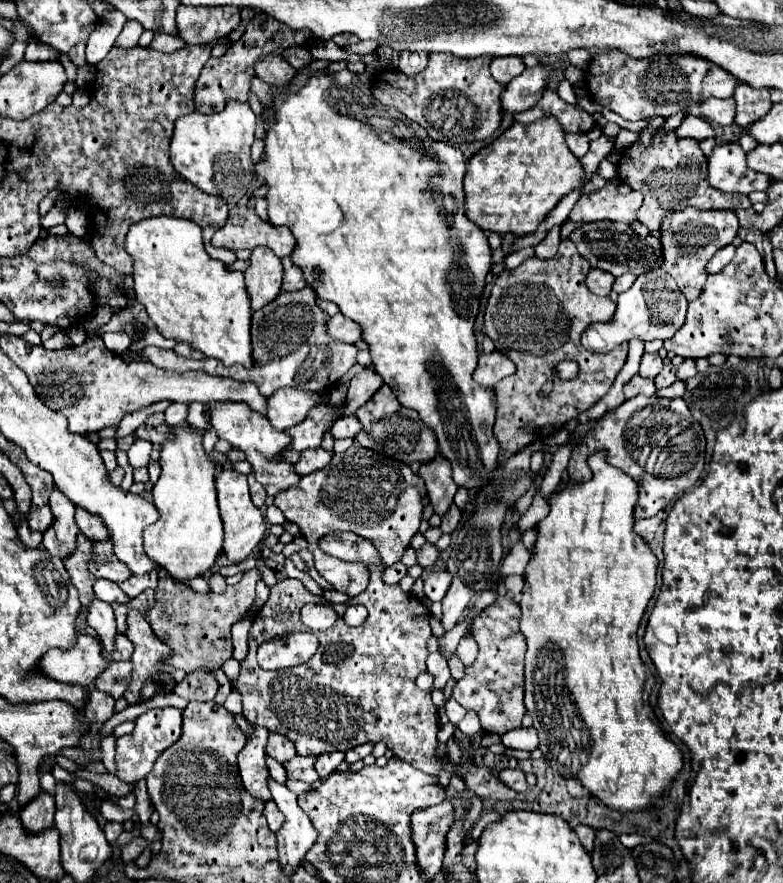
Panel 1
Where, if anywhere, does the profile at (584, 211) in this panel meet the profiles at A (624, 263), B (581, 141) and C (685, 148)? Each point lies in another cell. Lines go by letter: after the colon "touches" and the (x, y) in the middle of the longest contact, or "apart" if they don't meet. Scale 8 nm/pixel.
A: touches (608, 220)
B: apart
C: touches (641, 202)

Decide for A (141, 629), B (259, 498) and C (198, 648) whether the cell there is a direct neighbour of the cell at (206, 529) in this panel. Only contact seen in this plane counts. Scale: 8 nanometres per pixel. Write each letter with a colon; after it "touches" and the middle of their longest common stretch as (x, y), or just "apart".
A: apart
B: apart
C: touches (175, 579)

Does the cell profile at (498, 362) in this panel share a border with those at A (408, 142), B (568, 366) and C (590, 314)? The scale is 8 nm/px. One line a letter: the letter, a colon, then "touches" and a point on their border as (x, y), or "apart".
A: touches (474, 371)
B: apart
C: touches (510, 360)

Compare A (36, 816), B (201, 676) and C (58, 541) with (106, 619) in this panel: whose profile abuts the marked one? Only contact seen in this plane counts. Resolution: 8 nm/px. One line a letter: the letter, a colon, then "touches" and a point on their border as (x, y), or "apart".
A: apart
B: apart
C: apart

